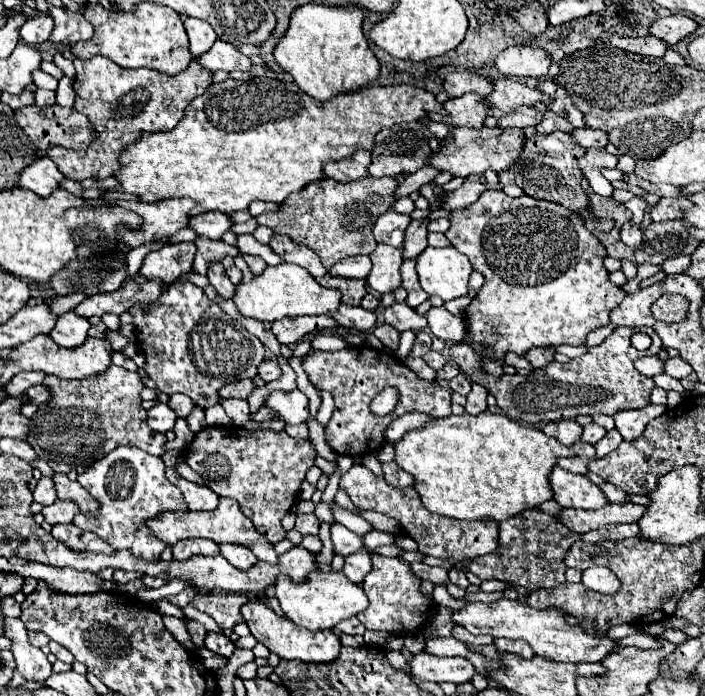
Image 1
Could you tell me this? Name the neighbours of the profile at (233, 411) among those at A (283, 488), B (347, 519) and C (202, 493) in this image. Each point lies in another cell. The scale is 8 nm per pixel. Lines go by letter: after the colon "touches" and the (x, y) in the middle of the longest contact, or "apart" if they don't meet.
A: touches (242, 427)
B: apart
C: apart

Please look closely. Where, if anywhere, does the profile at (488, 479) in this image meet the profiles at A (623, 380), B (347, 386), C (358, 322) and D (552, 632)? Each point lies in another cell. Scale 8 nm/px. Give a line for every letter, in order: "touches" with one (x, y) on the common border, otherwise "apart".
A: touches (519, 421)
B: touches (444, 417)
C: apart
D: apart

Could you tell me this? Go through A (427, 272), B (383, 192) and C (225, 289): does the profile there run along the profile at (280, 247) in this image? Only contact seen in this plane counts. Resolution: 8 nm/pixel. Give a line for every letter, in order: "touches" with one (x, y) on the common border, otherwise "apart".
A: apart
B: touches (306, 246)
C: apart

